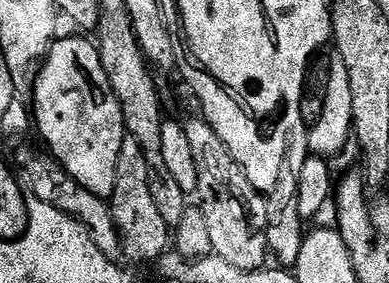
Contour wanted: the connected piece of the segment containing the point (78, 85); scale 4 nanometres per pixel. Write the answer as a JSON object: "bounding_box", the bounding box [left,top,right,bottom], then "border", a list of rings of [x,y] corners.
{"bounding_box":[32,35,128,200],"border":[[[78,35],[62,38],[55,38],[51,43],[50,51],[34,76],[32,123],[36,131],[38,127],[46,142],[45,150],[66,170],[68,177],[72,177],[76,185],[88,189],[88,193],[109,200],[116,189],[116,161],[120,158],[120,145],[124,145],[128,138],[120,101],[116,101],[116,93],[112,93],[112,85],[108,81],[108,73],[104,73],[97,46]]]}

